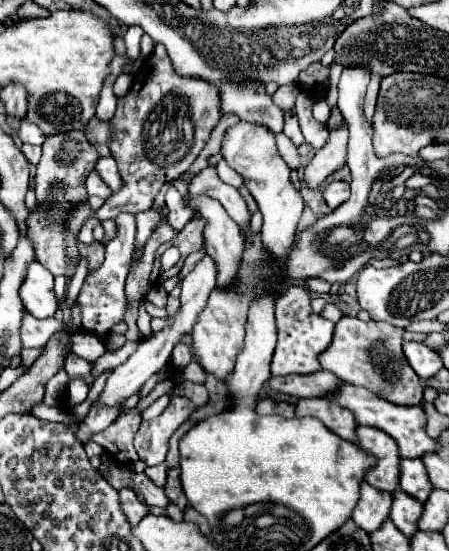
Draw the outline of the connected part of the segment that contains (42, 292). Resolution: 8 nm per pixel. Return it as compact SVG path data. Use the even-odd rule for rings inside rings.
M31 262L25 270L19 298L23 306L37 318L49 318L57 310L57 300L53 294L53 274L45 270L39 262Z

